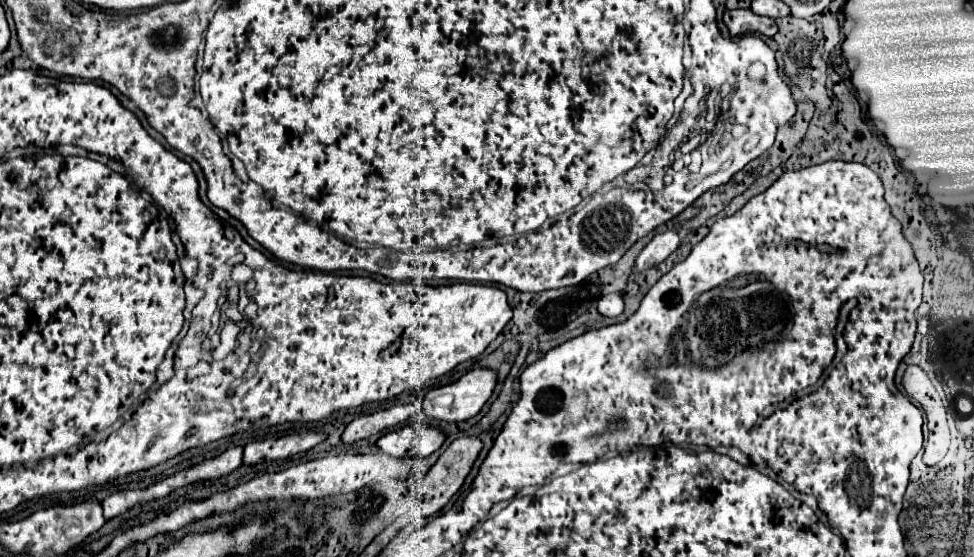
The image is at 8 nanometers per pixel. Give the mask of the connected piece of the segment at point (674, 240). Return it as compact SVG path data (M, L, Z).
M666 231L666 233L654 235L654 239L636 257L634 269L644 271L644 269L650 269L650 267L662 263L672 251L678 249L678 245L680 245L680 237L676 231Z

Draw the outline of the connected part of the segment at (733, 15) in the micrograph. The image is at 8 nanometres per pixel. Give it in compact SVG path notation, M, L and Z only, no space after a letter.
M734 9L724 13L724 23L730 31L730 35L746 35L746 33L762 33L766 37L772 37L778 29L774 19L754 15L750 9Z

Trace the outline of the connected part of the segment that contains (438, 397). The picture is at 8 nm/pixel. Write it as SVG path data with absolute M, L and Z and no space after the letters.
M472 369L458 381L434 387L426 393L426 399L422 401L422 413L428 419L438 421L466 421L482 409L482 405L488 401L492 389L496 383L496 373L490 369Z

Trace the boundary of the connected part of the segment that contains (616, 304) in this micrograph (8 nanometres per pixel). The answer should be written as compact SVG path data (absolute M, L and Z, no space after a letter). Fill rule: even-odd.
M610 293L600 297L598 301L598 313L604 317L618 317L624 311L624 301L620 293Z

